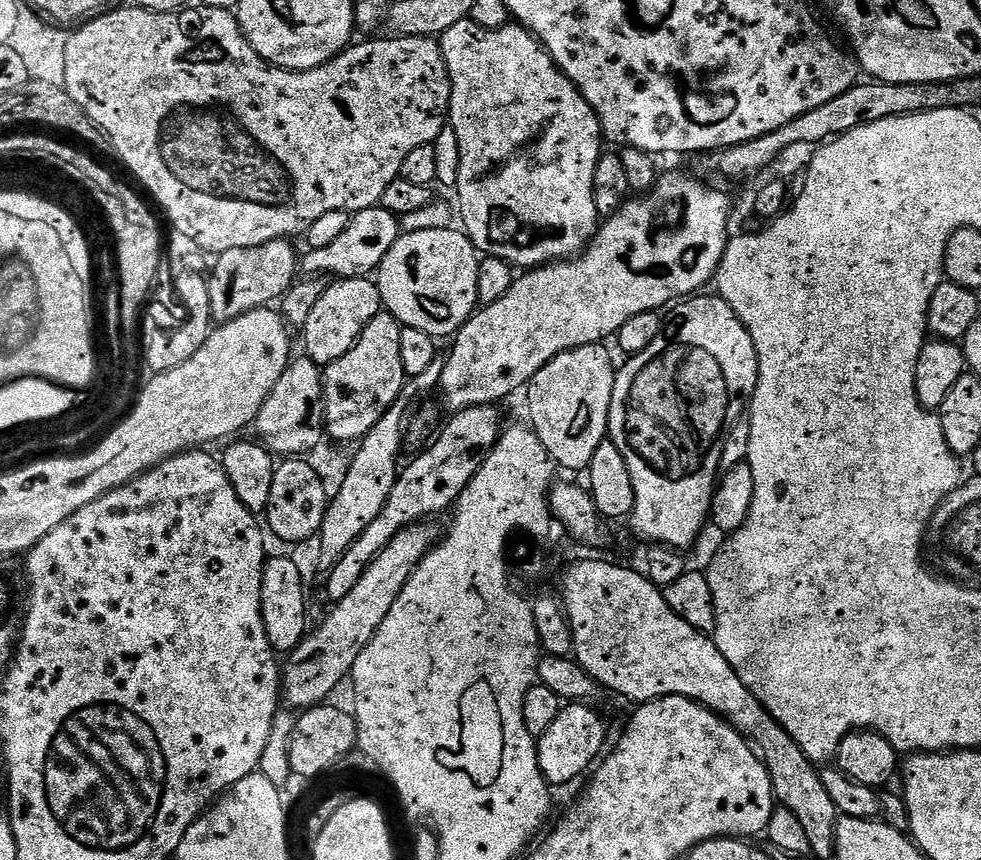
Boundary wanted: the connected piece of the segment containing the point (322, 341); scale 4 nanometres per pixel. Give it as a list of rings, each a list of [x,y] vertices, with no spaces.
[[[355,276],[349,280],[333,279],[322,298],[318,298],[314,310],[310,310],[310,318],[306,318],[302,329],[307,359],[327,366],[342,358],[342,354],[356,345],[362,330],[366,330],[366,326],[381,310],[380,286],[375,279],[366,276]]]

